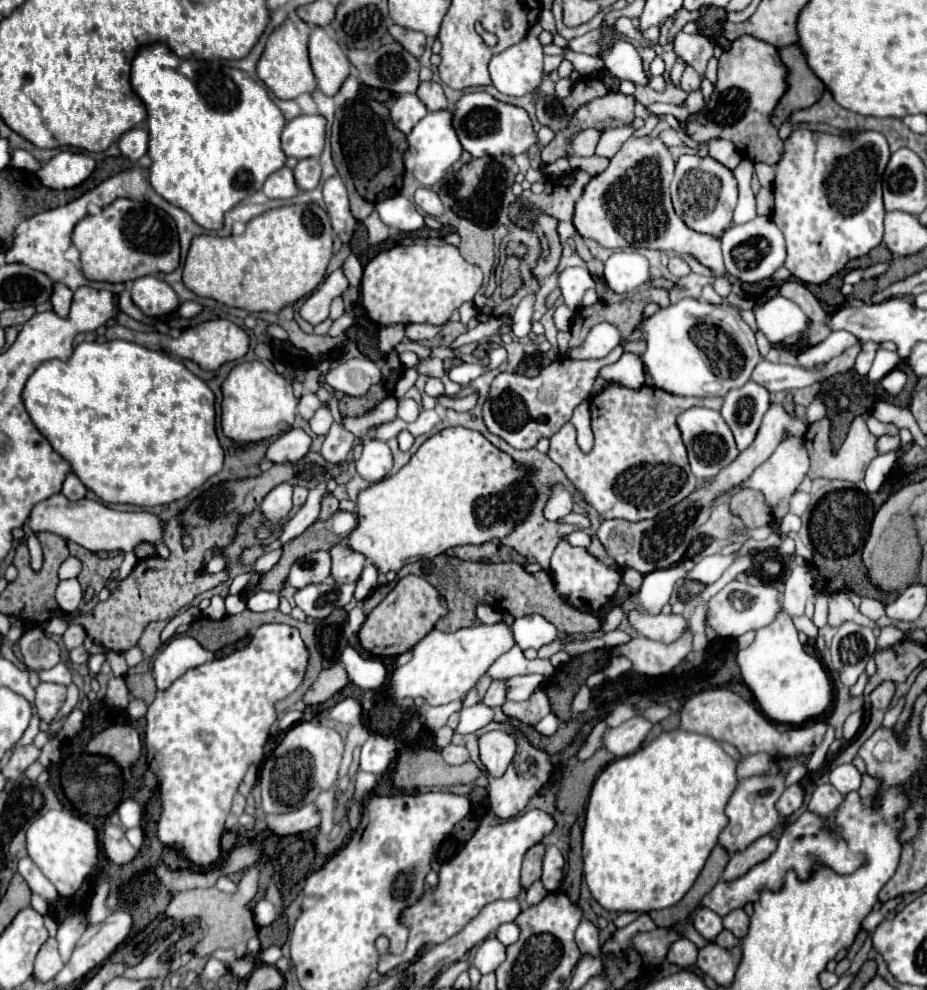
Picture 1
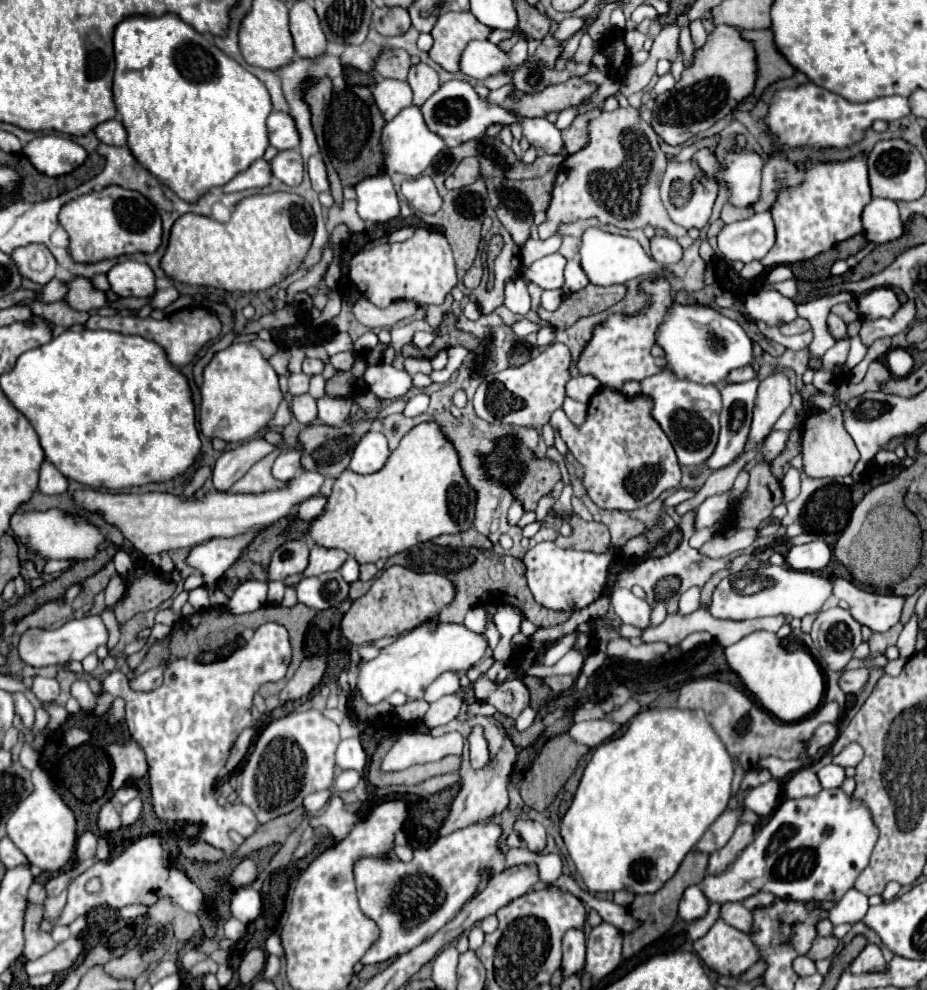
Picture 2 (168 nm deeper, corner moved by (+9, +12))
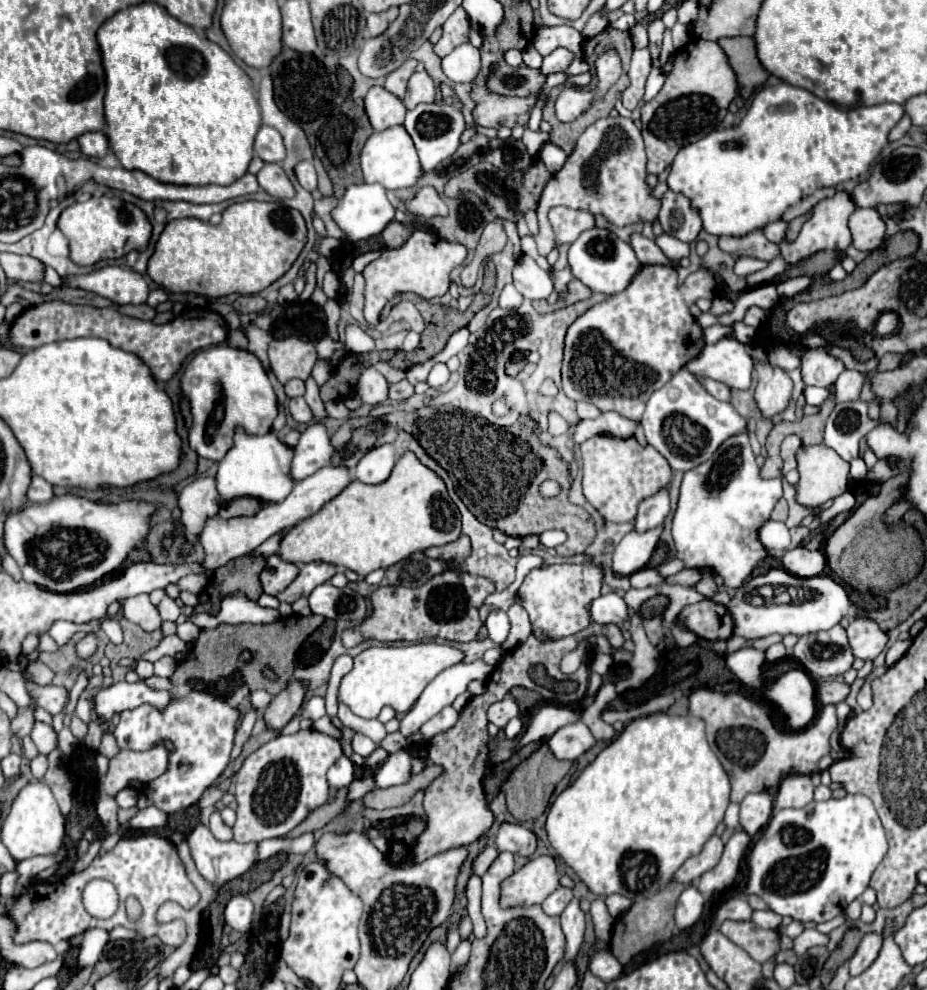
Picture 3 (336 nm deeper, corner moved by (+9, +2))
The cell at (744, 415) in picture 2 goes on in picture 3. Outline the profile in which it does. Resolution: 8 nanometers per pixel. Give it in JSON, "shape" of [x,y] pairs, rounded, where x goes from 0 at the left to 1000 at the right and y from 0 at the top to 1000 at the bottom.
{"shape":[[[807,438],[787,440],[764,467],[738,479],[725,527],[731,564],[738,566],[740,574],[768,574],[781,584],[783,594],[798,594],[826,562],[826,554],[818,545],[818,533],[828,527],[841,501],[844,483],[820,483]]]}

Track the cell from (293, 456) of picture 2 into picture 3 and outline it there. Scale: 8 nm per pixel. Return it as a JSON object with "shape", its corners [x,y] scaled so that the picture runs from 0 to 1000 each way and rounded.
{"shape":[[[347,426],[334,428],[330,436],[324,440],[321,451],[317,453],[313,481],[315,485],[326,485],[347,471],[356,467],[358,451],[356,451],[356,436],[350,432]]]}

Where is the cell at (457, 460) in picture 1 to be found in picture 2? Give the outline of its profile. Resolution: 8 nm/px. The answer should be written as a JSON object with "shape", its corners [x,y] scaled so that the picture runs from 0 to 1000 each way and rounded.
{"shape":[[[455,426],[444,432],[421,459],[412,475],[403,479],[384,479],[371,475],[358,491],[358,497],[352,505],[352,511],[345,521],[341,521],[332,531],[332,541],[341,552],[367,554],[384,564],[388,570],[406,568],[410,564],[421,564],[438,554],[444,554],[453,547],[462,547],[475,539],[494,539],[509,531],[511,525],[511,497],[498,481],[494,461],[488,448],[479,442],[475,432],[468,426]]]}

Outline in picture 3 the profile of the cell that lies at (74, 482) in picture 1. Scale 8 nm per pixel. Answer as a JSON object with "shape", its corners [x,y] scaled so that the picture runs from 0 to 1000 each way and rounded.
{"shape":[[[37,481],[30,495],[30,505],[37,509],[45,509],[45,507],[54,507],[56,503],[58,503],[58,491],[50,487],[45,481]]]}

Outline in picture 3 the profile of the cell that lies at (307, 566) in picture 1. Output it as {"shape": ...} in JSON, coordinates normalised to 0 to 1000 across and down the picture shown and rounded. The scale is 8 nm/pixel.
{"shape":[[[300,560],[289,562],[287,566],[287,574],[280,580],[280,588],[287,600],[300,602],[306,594],[313,592],[313,588],[321,582],[321,572],[315,568],[304,566]]]}

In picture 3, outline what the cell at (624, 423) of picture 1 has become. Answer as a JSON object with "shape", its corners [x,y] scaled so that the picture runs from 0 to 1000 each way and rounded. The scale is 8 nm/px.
{"shape":[[[647,438],[626,448],[626,453],[630,465],[630,501],[656,527],[684,525],[688,519],[688,509],[695,503],[723,491],[725,473],[718,463],[706,455],[706,451],[693,451],[686,440],[667,442],[662,438]]]}

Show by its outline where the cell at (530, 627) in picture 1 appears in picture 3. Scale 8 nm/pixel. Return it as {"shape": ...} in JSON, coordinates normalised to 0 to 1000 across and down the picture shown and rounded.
{"shape":[[[542,616],[529,618],[529,622],[524,624],[524,634],[526,634],[529,646],[533,646],[535,651],[544,651],[544,646],[550,640],[550,626],[548,626],[546,618],[542,618]]]}

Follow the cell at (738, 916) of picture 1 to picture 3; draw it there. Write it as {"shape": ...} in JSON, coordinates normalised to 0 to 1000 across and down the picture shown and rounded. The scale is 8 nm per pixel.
{"shape":[[[783,929],[777,935],[777,941],[783,943],[792,954],[803,958],[816,972],[824,974],[835,968],[841,960],[841,945],[837,939],[818,939],[811,931],[792,931]]]}

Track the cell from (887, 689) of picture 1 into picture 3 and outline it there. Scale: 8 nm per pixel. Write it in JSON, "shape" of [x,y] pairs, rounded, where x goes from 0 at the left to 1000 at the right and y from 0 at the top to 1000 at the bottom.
{"shape":[[[895,687],[891,691],[882,691],[882,707],[887,711],[904,711],[904,709],[913,707],[915,701],[917,701],[917,691],[913,691],[913,689]]]}

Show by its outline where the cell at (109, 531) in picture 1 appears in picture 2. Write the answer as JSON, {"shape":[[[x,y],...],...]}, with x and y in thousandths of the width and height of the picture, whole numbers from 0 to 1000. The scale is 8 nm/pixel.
{"shape":[[[326,475],[321,481],[309,487],[306,493],[283,499],[244,499],[224,497],[218,503],[196,503],[177,497],[160,499],[117,499],[104,495],[84,495],[80,505],[99,517],[108,517],[114,527],[132,535],[147,556],[153,560],[173,560],[190,554],[207,554],[229,543],[252,543],[270,535],[283,535],[300,525],[309,523],[313,513],[341,501],[350,481],[345,477]]]}

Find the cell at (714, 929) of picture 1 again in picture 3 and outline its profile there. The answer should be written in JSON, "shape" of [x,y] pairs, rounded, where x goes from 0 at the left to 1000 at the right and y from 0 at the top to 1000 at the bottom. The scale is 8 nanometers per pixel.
{"shape":[[[749,895],[740,897],[734,903],[734,907],[731,907],[731,915],[729,915],[729,935],[734,939],[744,937],[746,933],[753,931],[753,927],[757,925],[757,919],[759,919],[759,905]]]}

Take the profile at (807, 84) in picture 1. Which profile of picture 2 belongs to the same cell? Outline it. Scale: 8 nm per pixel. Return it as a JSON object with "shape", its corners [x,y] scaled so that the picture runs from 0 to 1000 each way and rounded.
{"shape":[[[805,30],[805,32],[798,32],[798,36],[803,40],[809,40],[816,51],[816,65],[818,65],[818,79],[813,89],[816,99],[820,99],[820,95],[828,85],[841,79],[852,79],[857,75],[857,69],[837,51],[831,30]]]}

